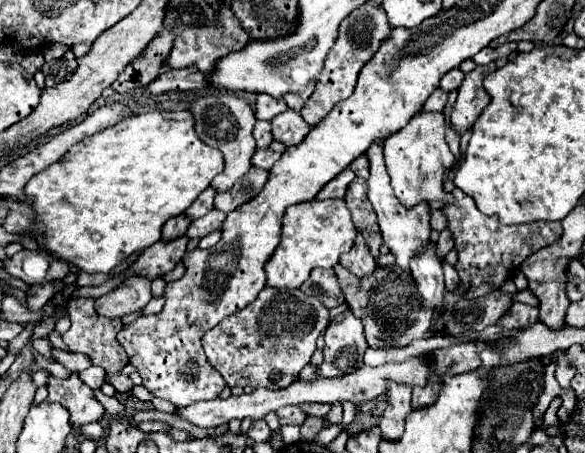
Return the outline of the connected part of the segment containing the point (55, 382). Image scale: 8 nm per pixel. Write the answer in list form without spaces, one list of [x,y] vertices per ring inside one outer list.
[[[71,371],[67,379],[57,379],[51,375],[47,389],[47,401],[61,403],[71,413],[71,423],[75,427],[83,427],[105,417],[105,407],[95,399],[95,389],[81,381],[79,371]]]

